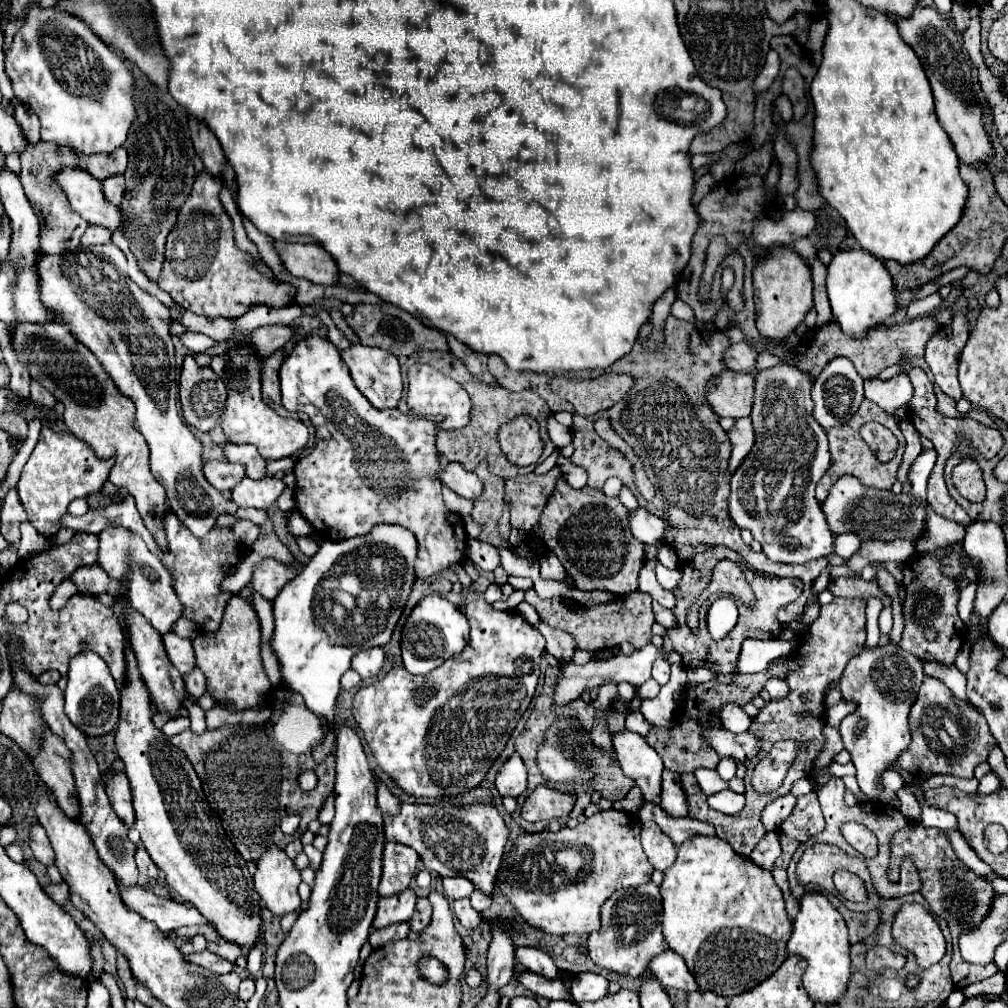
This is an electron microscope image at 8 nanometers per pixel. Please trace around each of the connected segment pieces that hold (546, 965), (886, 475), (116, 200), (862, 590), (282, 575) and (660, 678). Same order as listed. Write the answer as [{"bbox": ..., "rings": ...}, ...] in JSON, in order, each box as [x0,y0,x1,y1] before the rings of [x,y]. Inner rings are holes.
[{"bbox":[516,948,558,978],"rings":[[[518,948],[516,950],[516,960],[530,972],[542,974],[546,978],[556,978],[558,976],[558,968],[554,964],[554,960],[536,948]]]},{"bbox":[816,400,906,502],"rings":[[[864,400],[862,406],[860,406],[860,412],[858,412],[848,424],[840,426],[840,428],[828,430],[828,440],[830,440],[832,466],[826,470],[824,478],[820,478],[820,482],[816,484],[816,500],[818,500],[818,502],[824,502],[824,498],[828,496],[830,486],[832,486],[840,476],[844,476],[844,474],[856,476],[856,478],[858,478],[862,484],[866,484],[868,488],[878,488],[878,490],[890,490],[890,488],[892,488],[892,484],[896,482],[896,472],[898,472],[898,468],[900,468],[900,464],[902,464],[904,448],[906,448],[906,440],[904,440],[904,436],[902,436],[902,432],[900,432],[900,428],[898,428],[898,420],[896,420],[894,416],[884,414],[884,410],[880,410],[880,406],[876,406],[874,402]],[[870,420],[878,420],[880,424],[884,424],[884,426],[890,428],[890,430],[896,434],[896,438],[900,440],[898,454],[896,454],[896,458],[890,460],[888,464],[882,464],[882,462],[878,462],[876,458],[872,458],[872,452],[870,452],[868,444],[860,438],[860,428],[862,428],[866,422],[870,422]]]},{"bbox":[102,176,124,204],"rings":[[[110,176],[110,178],[102,180],[102,190],[112,204],[120,204],[124,198],[124,178],[122,176]]]},{"bbox":[828,578,890,604],"rings":[[[838,578],[838,580],[832,580],[828,584],[828,590],[834,594],[834,596],[842,596],[842,598],[880,598],[884,604],[890,604],[890,596],[886,596],[880,586],[878,586],[878,580],[864,580],[864,578]]]},{"bbox":[252,558,298,600],"rings":[[[266,558],[256,566],[252,584],[264,598],[274,600],[276,594],[286,586],[286,582],[290,582],[296,574],[298,574],[298,570],[284,566],[282,562],[278,562],[274,558]]]},{"bbox":[652,660,670,686],"rings":[[[656,660],[656,662],[652,664],[652,678],[654,678],[660,686],[664,686],[664,684],[668,682],[668,678],[670,678],[670,664],[664,662],[664,660]]]}]

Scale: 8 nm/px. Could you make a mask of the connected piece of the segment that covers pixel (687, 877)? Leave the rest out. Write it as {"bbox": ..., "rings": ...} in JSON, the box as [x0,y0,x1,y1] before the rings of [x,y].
{"bbox":[662,836,792,998],"rings":[[[718,836],[688,838],[678,848],[676,862],[664,872],[662,894],[662,928],[664,938],[676,950],[702,990],[730,998],[752,990],[764,978],[780,968],[786,960],[786,942],[792,934],[792,922],[784,910],[784,898],[770,870],[756,866],[750,858],[736,854],[728,842]]]}

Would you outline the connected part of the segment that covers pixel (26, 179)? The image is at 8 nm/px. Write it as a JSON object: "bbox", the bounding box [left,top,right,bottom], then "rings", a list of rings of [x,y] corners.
{"bbox":[20,142,88,254],"rings":[[[38,142],[38,144],[30,144],[28,150],[20,156],[20,160],[22,160],[20,180],[22,180],[24,192],[26,192],[28,200],[42,210],[42,214],[40,214],[42,250],[46,254],[62,254],[66,250],[78,248],[80,236],[88,228],[88,222],[84,222],[84,218],[80,218],[80,214],[76,214],[68,206],[68,198],[64,198],[64,190],[60,192],[58,190],[60,186],[52,180],[66,166],[80,166],[78,164],[78,154],[68,146],[56,146],[54,142]]]}

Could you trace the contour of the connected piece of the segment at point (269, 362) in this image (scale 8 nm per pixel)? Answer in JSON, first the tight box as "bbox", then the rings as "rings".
{"bbox":[262,350,311,427],"rings":[[[276,350],[274,354],[270,354],[266,358],[266,364],[264,364],[264,370],[262,370],[262,398],[280,416],[299,419],[308,427],[311,427],[311,422],[306,414],[288,412],[282,406],[282,400],[280,400],[280,366],[282,366],[284,358],[286,358],[284,350]]]}

